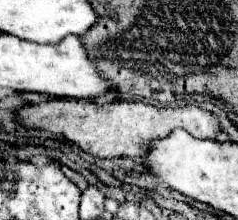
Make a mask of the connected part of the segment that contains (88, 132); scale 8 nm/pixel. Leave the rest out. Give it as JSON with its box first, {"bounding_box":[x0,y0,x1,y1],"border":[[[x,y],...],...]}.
{"bounding_box":[16,100,220,158],"border":[[[48,100],[42,104],[26,104],[18,108],[16,120],[24,128],[44,130],[56,136],[64,136],[66,140],[80,146],[80,150],[98,156],[98,158],[118,158],[118,156],[144,156],[144,144],[150,144],[156,138],[168,136],[174,128],[184,128],[194,138],[218,138],[220,124],[218,118],[198,106],[184,108],[158,108],[146,102],[130,102],[130,100],[114,100],[110,104],[94,104],[88,100]]]}

